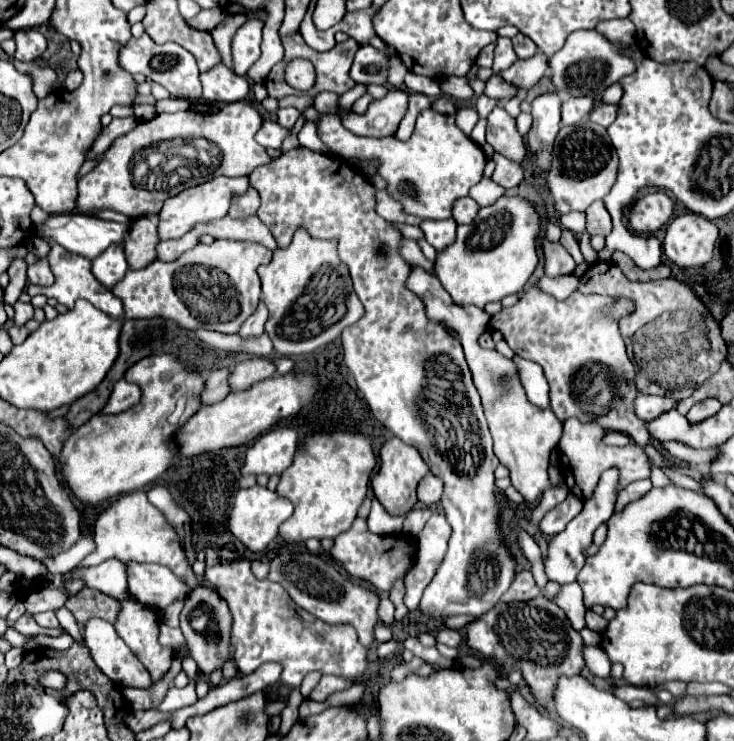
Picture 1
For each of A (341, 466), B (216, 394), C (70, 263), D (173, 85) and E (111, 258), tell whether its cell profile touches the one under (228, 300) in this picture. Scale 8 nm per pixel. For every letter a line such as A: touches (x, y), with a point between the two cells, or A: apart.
A: apart
B: apart
C: touches (121, 300)
D: apart
E: touches (120, 280)

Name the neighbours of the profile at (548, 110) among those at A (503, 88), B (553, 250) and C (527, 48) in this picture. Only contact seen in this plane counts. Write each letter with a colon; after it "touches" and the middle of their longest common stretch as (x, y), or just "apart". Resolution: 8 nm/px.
A: apart
B: apart
C: apart

